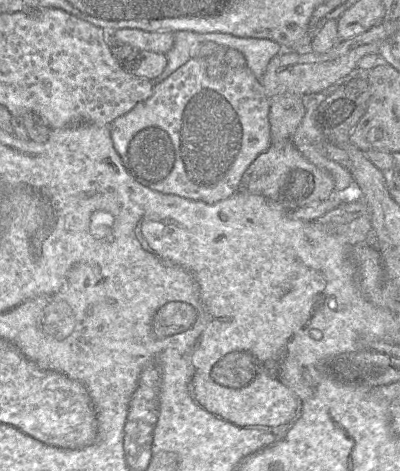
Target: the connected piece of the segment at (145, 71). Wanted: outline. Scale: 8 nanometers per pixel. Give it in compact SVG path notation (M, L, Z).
M129 44L127 47L135 56L131 62L127 62L125 59L118 62L124 71L141 78L154 80L159 77L166 68L168 62L165 54L139 50Z

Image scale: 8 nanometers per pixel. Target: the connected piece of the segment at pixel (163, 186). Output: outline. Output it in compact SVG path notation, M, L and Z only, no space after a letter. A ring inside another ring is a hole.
M194 57L154 86L151 97L115 119L109 125L110 134L123 166L137 182L161 193L212 204L238 191L246 170L269 148L270 106L261 81L247 66L212 79L206 74L206 58Z

